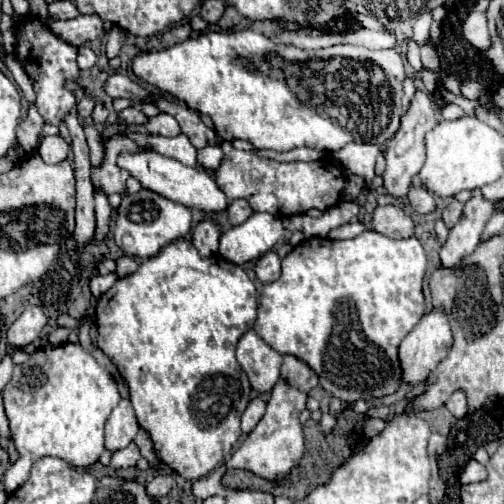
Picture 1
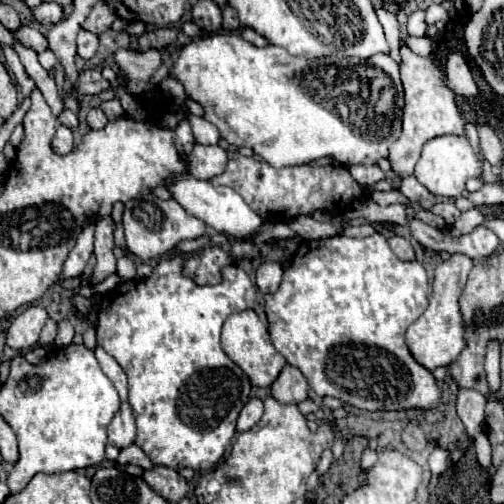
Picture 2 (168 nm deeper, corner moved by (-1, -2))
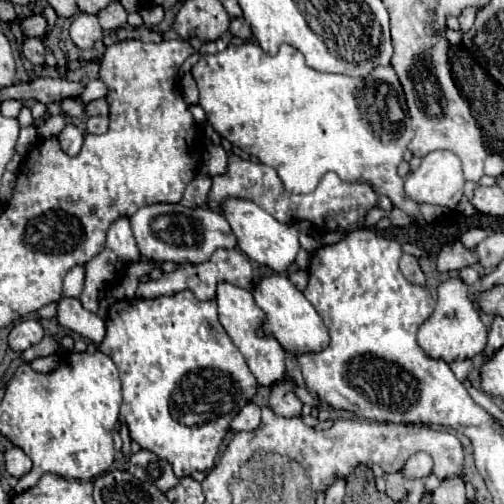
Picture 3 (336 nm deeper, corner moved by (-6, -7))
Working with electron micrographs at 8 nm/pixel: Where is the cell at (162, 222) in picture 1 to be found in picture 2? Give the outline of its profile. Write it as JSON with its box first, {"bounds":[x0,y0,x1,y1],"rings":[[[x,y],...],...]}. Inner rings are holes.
{"bounds":[123,194,205,262],"rings":[[[153,194],[139,196],[125,202],[123,228],[125,228],[125,240],[129,252],[139,256],[143,262],[169,254],[181,240],[195,240],[205,234],[205,222],[191,216],[179,202],[161,200]]]}

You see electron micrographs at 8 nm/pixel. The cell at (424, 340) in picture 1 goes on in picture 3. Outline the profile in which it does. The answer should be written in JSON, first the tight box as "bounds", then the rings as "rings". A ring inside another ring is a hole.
{"bounds":[418,277,488,363],"rings":[[[458,277],[440,283],[436,309],[430,319],[426,319],[426,323],[422,323],[422,327],[418,329],[418,345],[426,351],[426,355],[430,355],[432,359],[442,359],[446,363],[472,359],[474,355],[484,351],[486,339],[488,331],[468,297],[468,285]]]}

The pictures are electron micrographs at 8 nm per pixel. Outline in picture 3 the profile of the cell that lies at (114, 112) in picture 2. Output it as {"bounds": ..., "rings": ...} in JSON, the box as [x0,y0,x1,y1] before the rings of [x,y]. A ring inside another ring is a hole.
{"bounds":[86,99,110,117],"rings":[[[98,99],[98,101],[88,103],[86,105],[86,115],[104,115],[104,117],[108,117],[110,115],[108,101],[106,99]]]}

